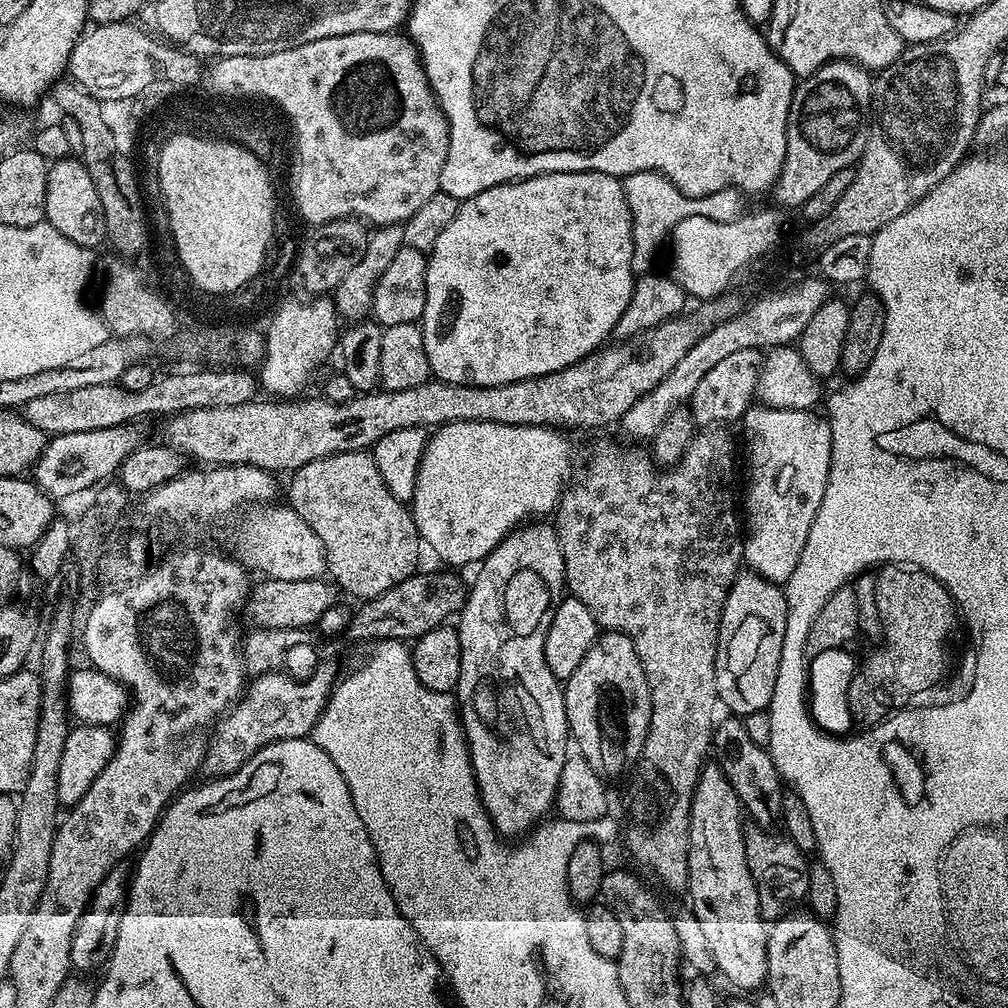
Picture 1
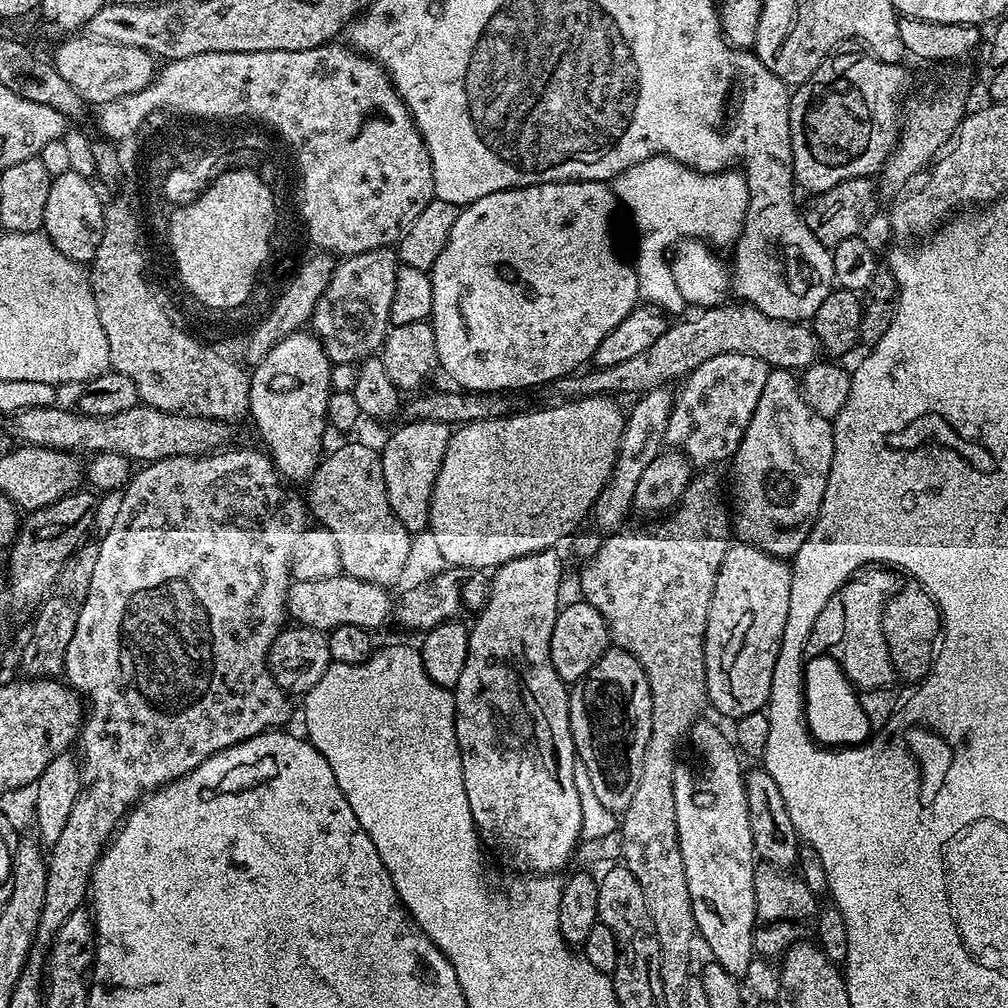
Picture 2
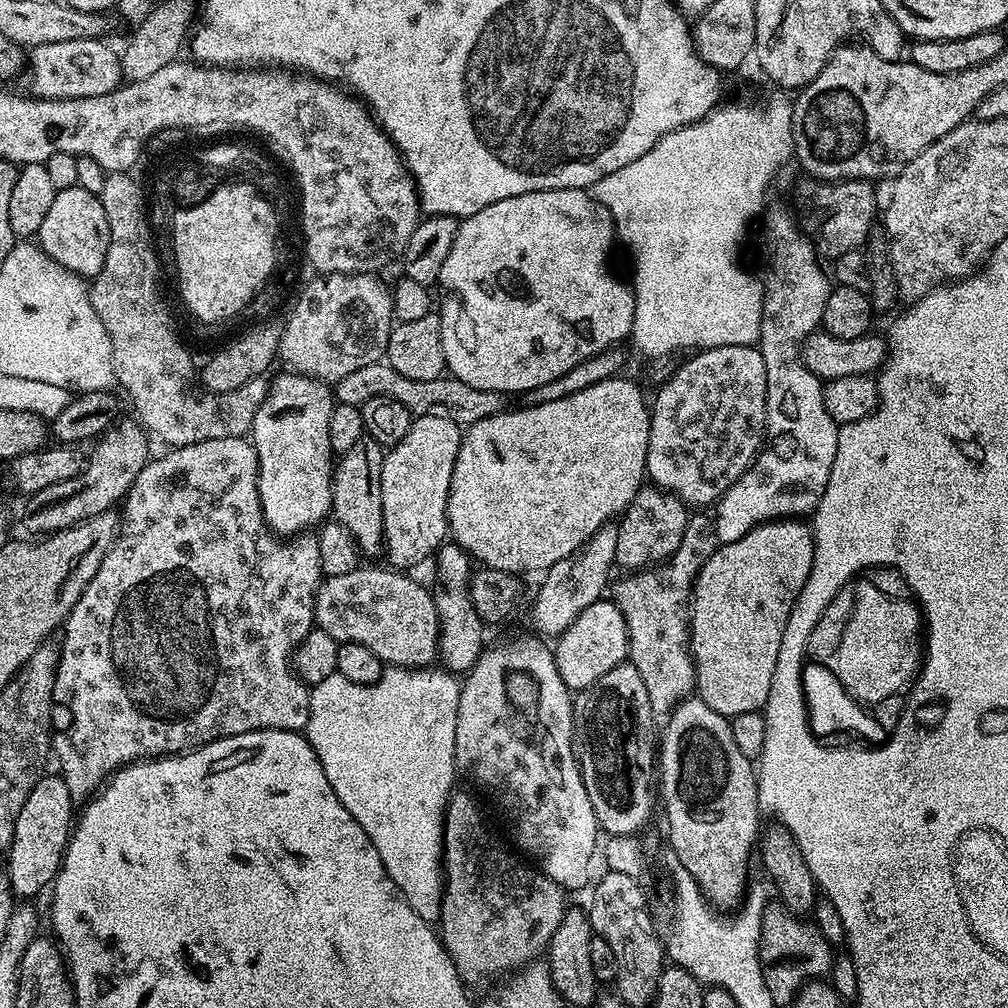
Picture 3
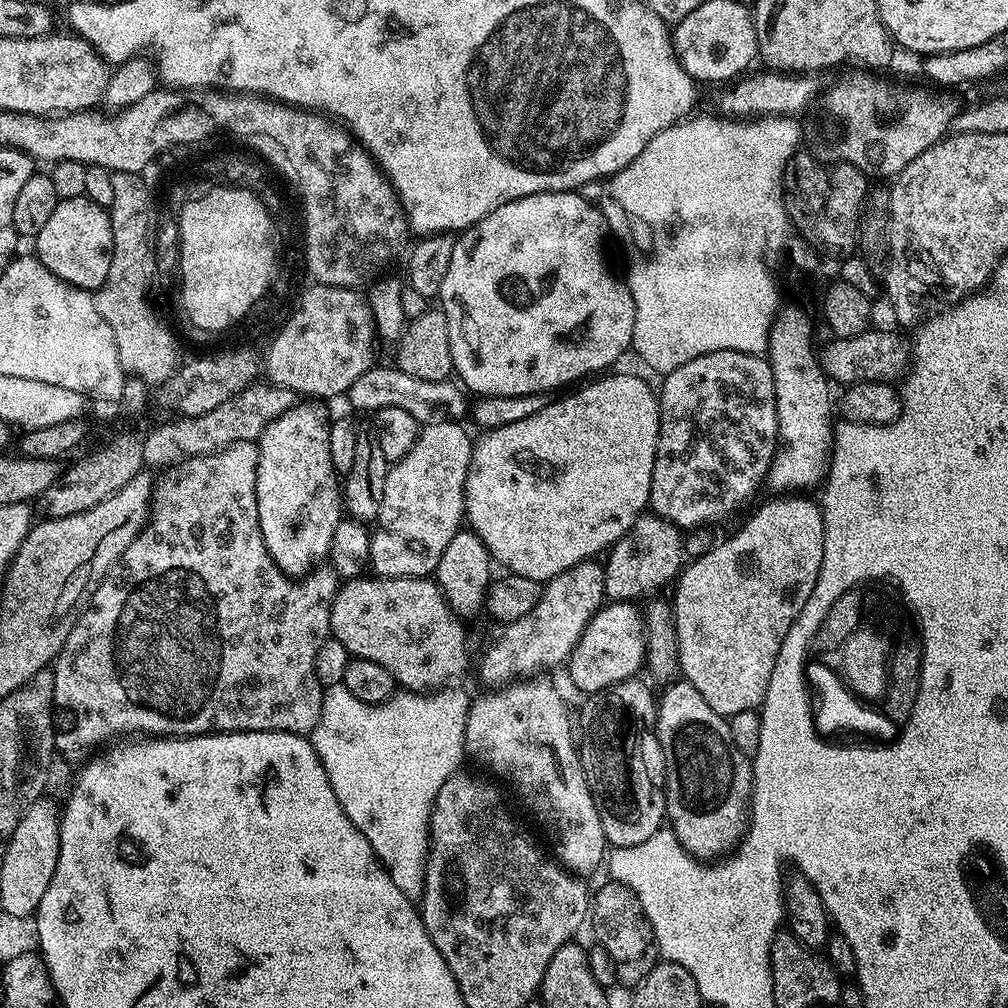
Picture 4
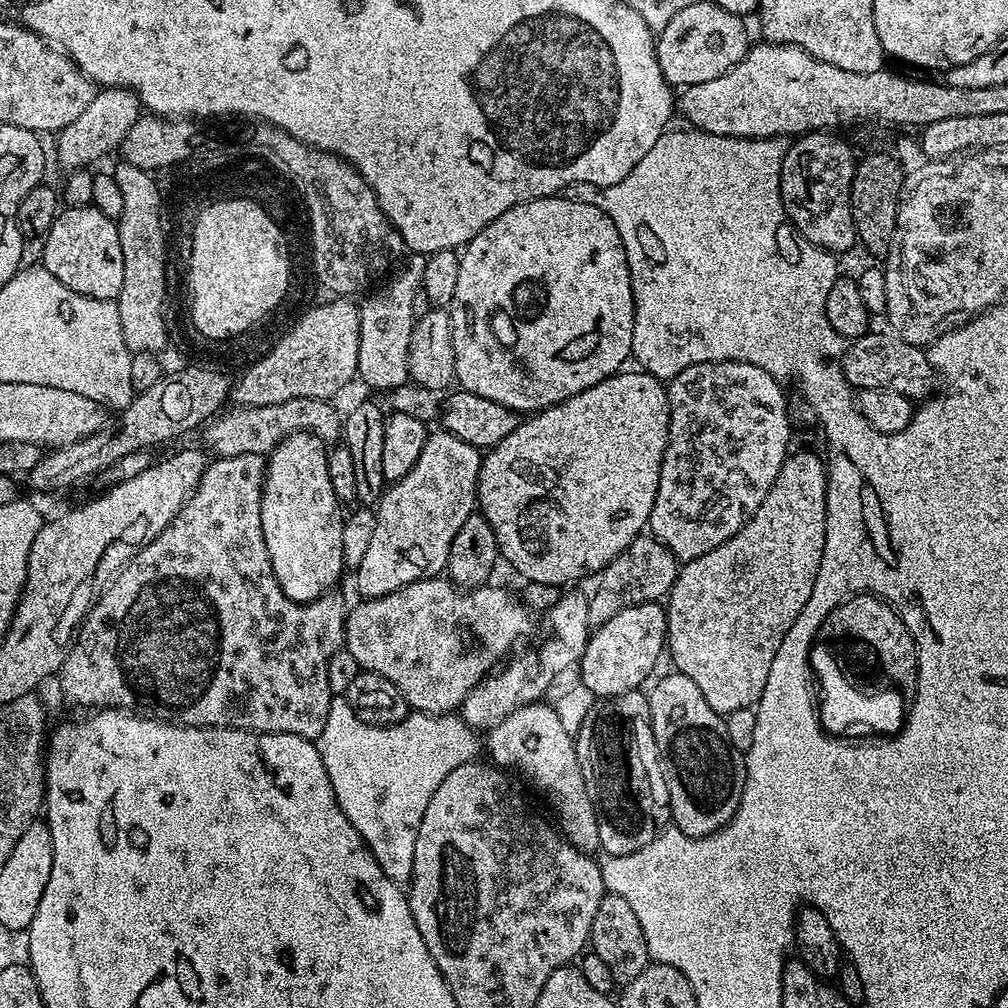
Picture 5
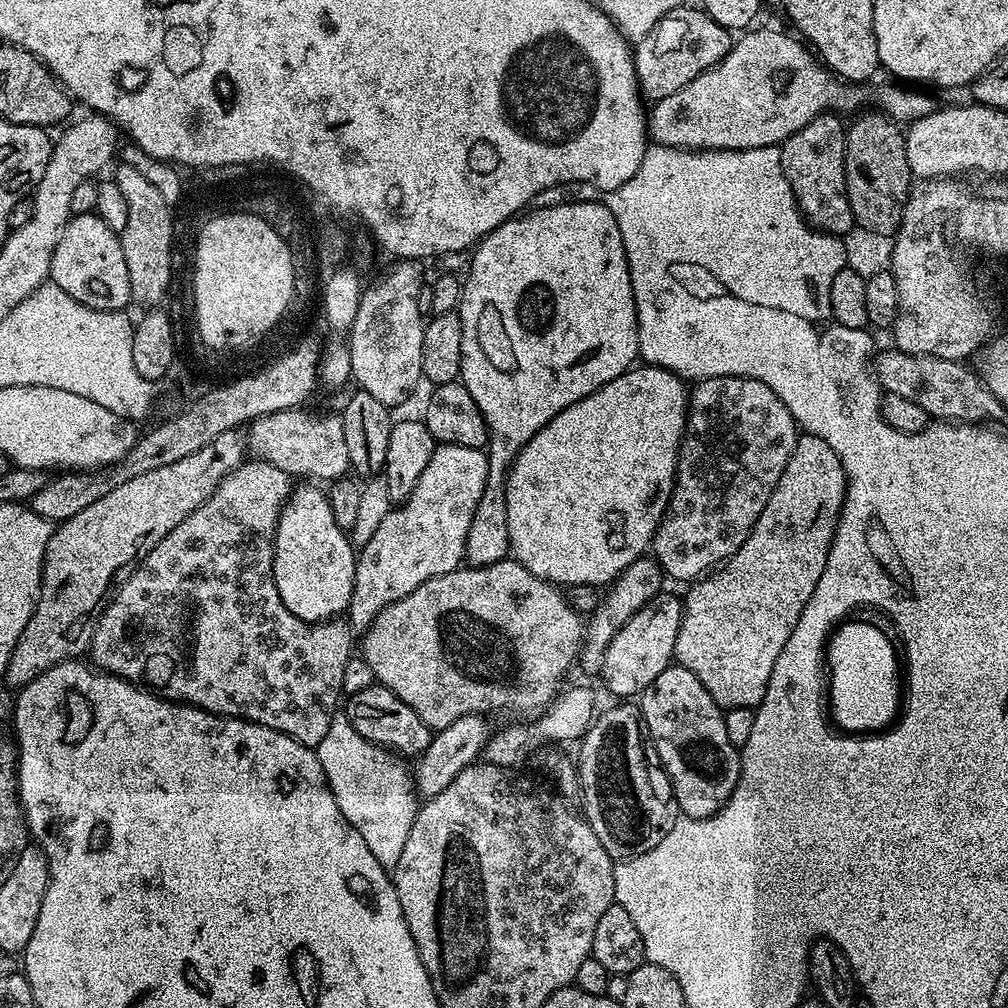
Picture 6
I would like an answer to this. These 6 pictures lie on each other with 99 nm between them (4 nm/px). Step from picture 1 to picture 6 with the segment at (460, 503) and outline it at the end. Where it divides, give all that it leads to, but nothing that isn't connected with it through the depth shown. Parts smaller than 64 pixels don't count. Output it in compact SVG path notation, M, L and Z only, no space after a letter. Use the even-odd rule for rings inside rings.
M633 366L618 378L606 382L598 390L594 390L586 398L574 402L574 406L566 406L562 414L558 414L514 458L511 468L508 469L508 481L504 487L506 494L506 526L510 532L508 547L511 555L530 574L534 574L543 580L557 586L569 584L590 584L593 586L608 586L620 575L626 566L641 559L649 551L652 538L656 534L656 527L668 509L668 503L672 497L672 487L676 481L676 463L680 453L680 439L684 437L684 424L688 421L688 394L689 389L685 381L665 368L653 368L651 366Z

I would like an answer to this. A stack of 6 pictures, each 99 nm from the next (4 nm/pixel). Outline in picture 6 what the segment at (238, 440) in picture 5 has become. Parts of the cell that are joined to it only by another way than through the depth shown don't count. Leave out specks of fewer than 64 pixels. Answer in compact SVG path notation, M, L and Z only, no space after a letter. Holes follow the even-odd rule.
M303 407L286 409L251 421L246 428L247 451L253 457L278 466L278 470L293 478L304 476L300 478L331 482L347 477L352 463L343 419L339 415L311 416L304 411Z

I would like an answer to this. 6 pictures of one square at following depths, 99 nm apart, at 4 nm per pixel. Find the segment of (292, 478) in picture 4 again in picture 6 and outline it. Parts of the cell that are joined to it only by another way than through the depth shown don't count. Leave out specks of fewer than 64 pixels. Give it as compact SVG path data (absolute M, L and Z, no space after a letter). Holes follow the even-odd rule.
M315 483L301 484L304 484L301 488L300 485L293 487L278 518L274 582L290 614L309 622L323 622L347 613L356 581L358 552L349 533L334 522L327 495L319 492Z

